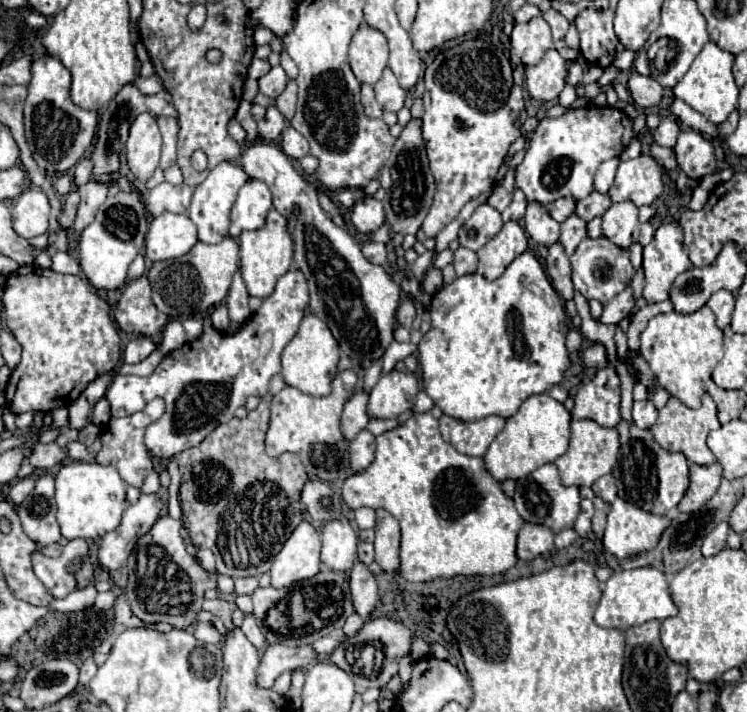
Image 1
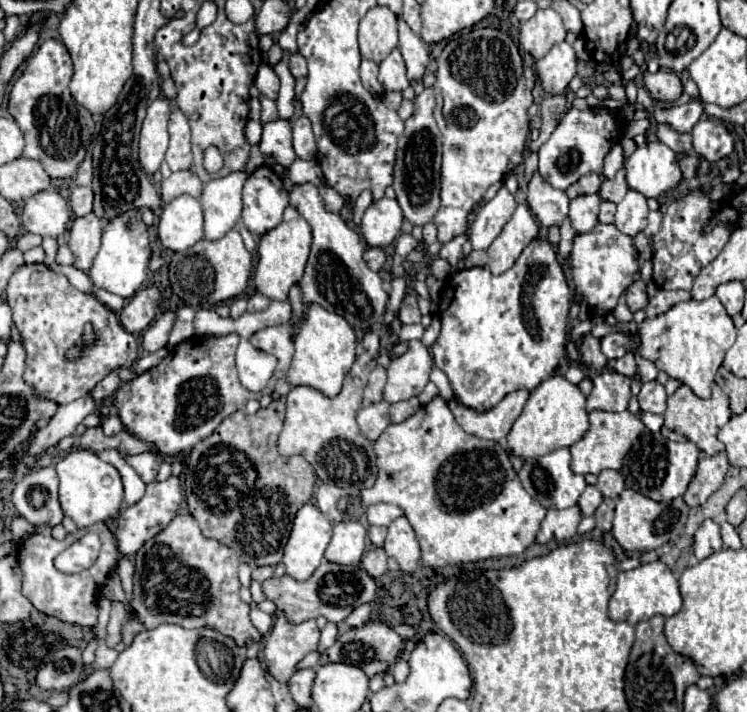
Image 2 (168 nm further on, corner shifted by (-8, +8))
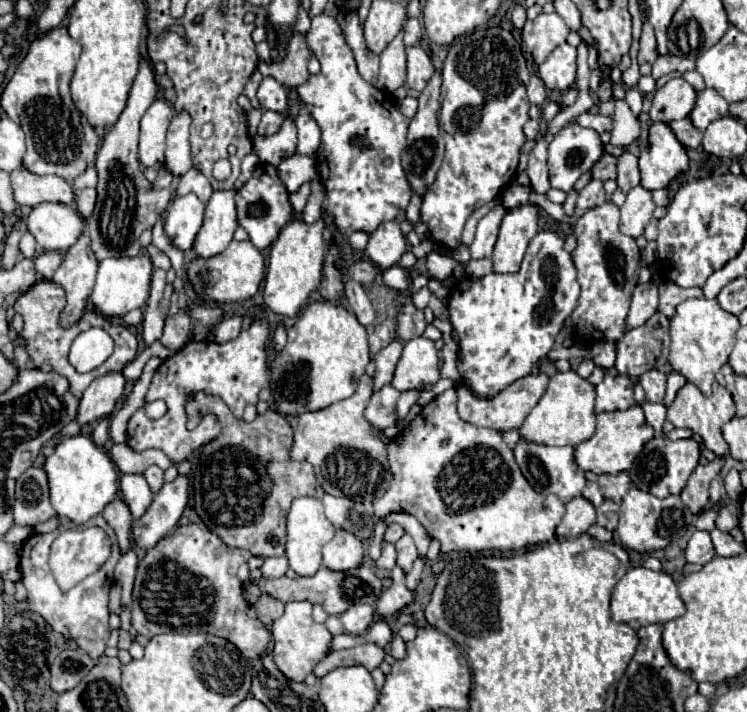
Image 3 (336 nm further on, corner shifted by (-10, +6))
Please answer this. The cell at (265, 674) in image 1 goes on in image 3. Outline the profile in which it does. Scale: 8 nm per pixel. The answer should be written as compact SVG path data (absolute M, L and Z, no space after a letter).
M308 601L286 603L286 613L272 625L272 639L274 639L272 647L274 661L290 681L304 681L306 675L310 675L314 667L330 653L332 643L332 635L326 629L326 625L316 623L312 619L312 603Z

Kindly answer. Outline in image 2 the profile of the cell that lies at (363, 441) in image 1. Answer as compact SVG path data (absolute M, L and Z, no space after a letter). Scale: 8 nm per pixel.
M380 401L370 407L362 407L358 411L358 427L368 441L376 441L384 433L384 429L390 425L388 407L390 405L386 401Z

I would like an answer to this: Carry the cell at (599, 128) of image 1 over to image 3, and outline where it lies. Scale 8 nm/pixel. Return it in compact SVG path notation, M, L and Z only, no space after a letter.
M576 121L560 129L548 149L550 185L570 191L578 177L586 173L602 155L602 141L594 129L584 129Z

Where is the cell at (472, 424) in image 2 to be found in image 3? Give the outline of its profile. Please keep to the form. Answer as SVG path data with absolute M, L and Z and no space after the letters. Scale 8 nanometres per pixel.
M532 373L532 375L526 375L524 379L518 379L516 383L508 385L504 391L500 391L492 399L480 399L480 397L472 395L468 385L460 383L456 387L456 391L458 391L458 413L464 421L468 421L472 425L488 427L488 429L496 429L496 431L508 431L508 429L520 427L524 423L528 413L536 407L536 403L544 395L546 387L548 387L548 377L544 373L538 373L538 375Z

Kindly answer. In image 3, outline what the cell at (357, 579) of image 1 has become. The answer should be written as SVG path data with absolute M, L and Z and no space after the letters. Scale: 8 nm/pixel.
M382 541L382 543L384 543L382 555L376 561L376 565L382 567L382 569L392 569L396 565L396 547L394 547L394 543L388 543L388 541Z

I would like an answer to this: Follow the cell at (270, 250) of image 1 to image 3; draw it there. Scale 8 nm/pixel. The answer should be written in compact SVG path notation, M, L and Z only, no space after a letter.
M320 219L314 225L306 225L302 221L292 221L286 225L278 239L270 245L270 261L266 271L266 283L264 283L264 303L268 309L272 309L278 315L284 317L296 317L308 297L320 287L322 279L322 267L324 267L324 233L326 221Z

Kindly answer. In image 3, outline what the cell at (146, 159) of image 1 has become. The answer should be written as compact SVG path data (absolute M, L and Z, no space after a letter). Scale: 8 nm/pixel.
M156 99L140 123L140 147L138 157L144 167L164 167L166 129L174 117L174 109L166 99Z

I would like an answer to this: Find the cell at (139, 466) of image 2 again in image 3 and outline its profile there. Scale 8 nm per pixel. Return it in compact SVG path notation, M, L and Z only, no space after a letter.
M156 465L148 467L148 469L144 471L144 477L146 477L146 481L148 481L148 485L150 485L150 489L152 489L154 493L160 491L160 487L164 485L164 471L162 471L160 467L156 467Z

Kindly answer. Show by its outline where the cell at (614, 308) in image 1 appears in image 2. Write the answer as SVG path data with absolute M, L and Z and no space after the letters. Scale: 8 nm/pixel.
M634 281L628 291L626 291L626 305L630 307L630 311L638 311L644 309L648 303L648 295L646 295L646 285L642 281Z

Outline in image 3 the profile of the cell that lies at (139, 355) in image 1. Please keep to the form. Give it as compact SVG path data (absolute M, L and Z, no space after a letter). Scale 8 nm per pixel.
M174 303L170 305L170 313L166 317L160 341L170 351L180 351L180 347L184 347L190 341L190 319L182 309L176 309Z

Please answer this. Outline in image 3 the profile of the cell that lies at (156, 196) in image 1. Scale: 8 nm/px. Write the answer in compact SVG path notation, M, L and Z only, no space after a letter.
M190 169L188 173L184 173L180 177L180 185L176 189L176 195L188 195L188 193L196 193L198 199L206 203L210 199L210 195L214 193L214 189L198 169Z

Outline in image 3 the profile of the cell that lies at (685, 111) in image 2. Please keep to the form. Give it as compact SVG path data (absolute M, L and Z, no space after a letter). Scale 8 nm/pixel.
M704 89L698 93L698 101L696 101L694 111L690 113L690 119L700 131L704 131L712 121L716 121L724 115L728 115L726 99L716 95L716 91L712 91L712 89Z

